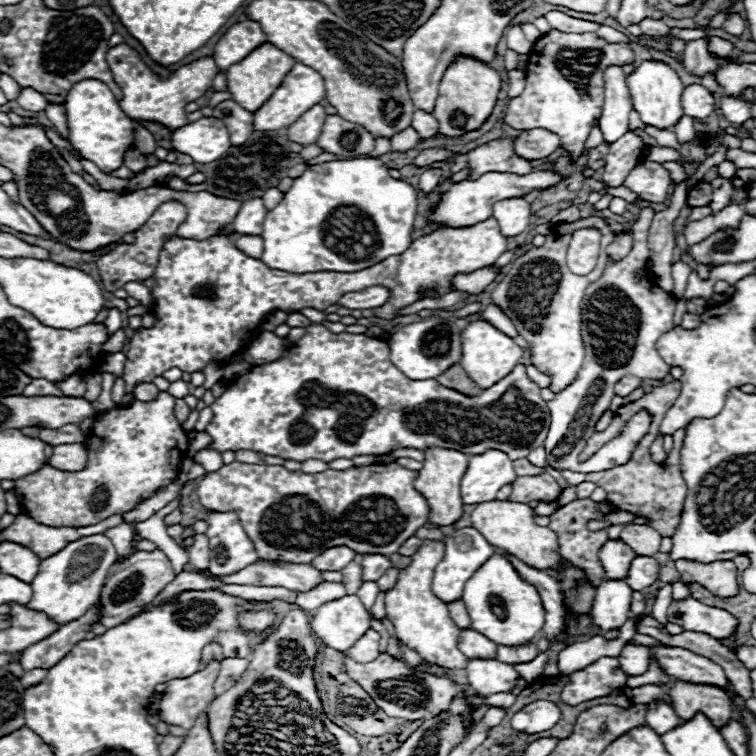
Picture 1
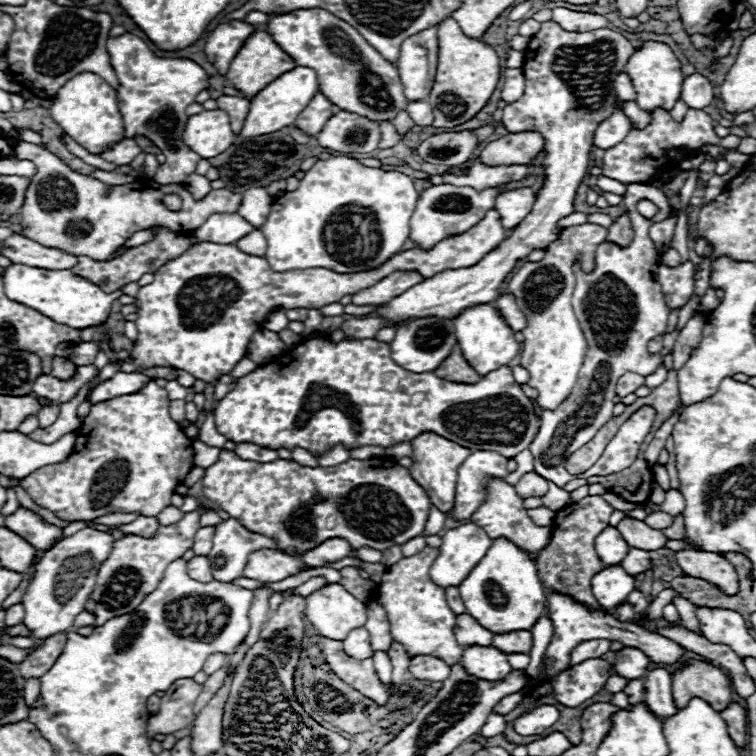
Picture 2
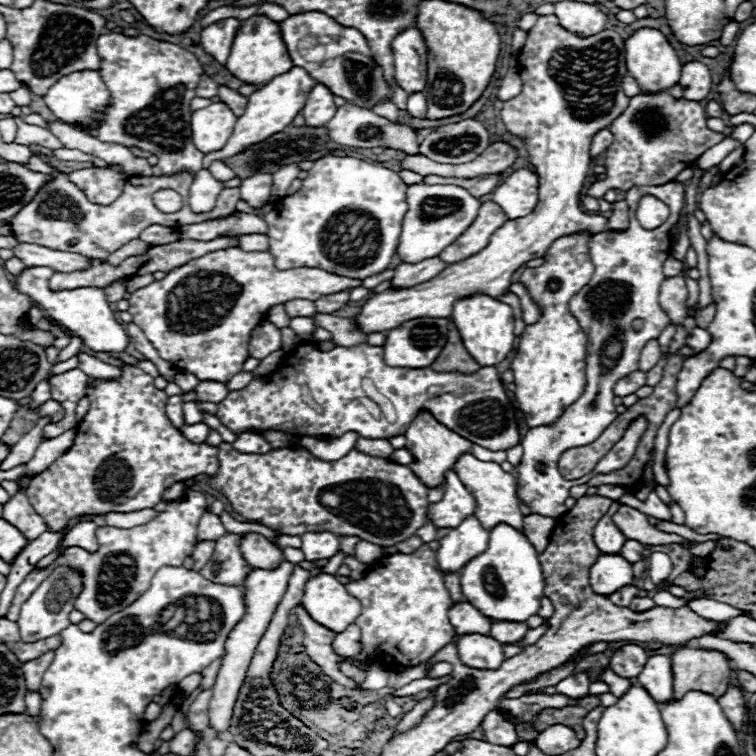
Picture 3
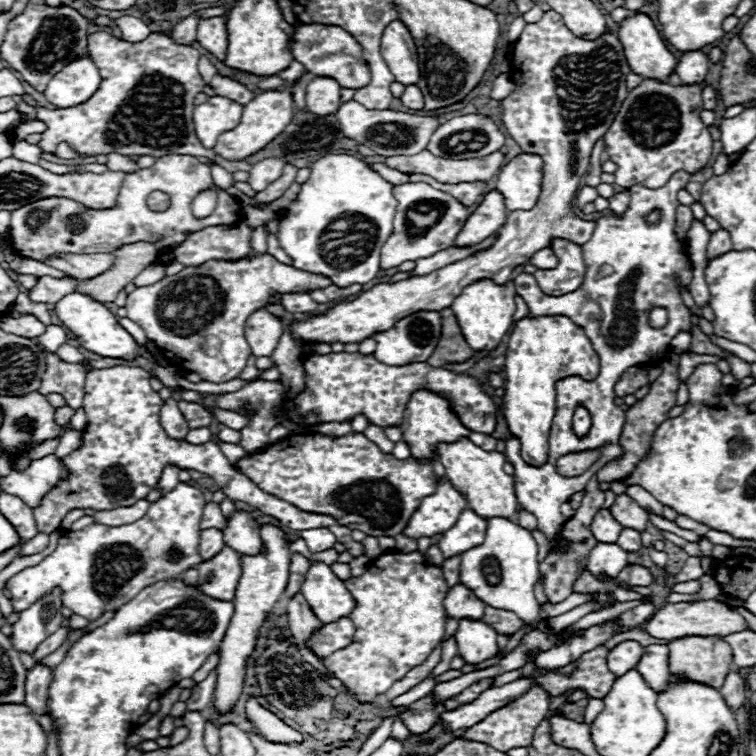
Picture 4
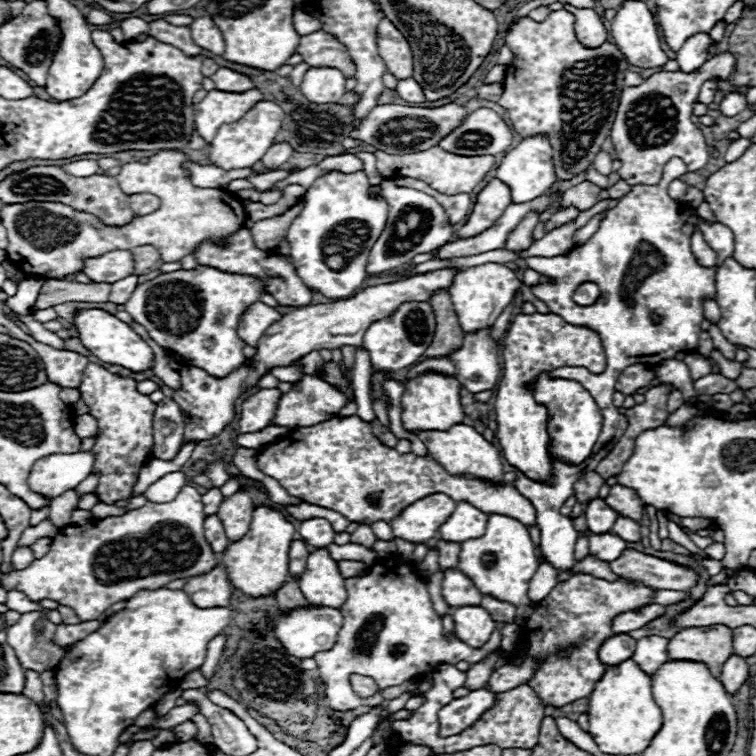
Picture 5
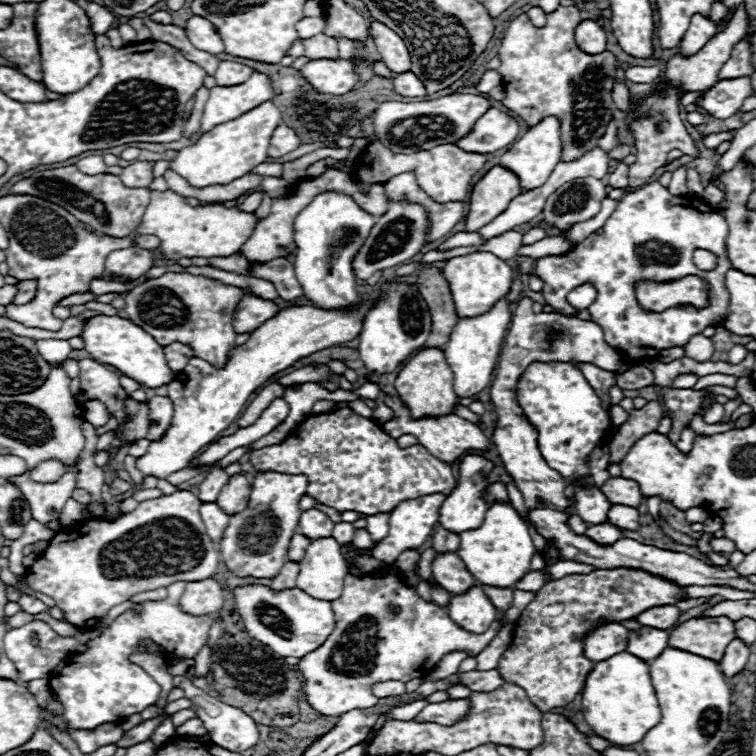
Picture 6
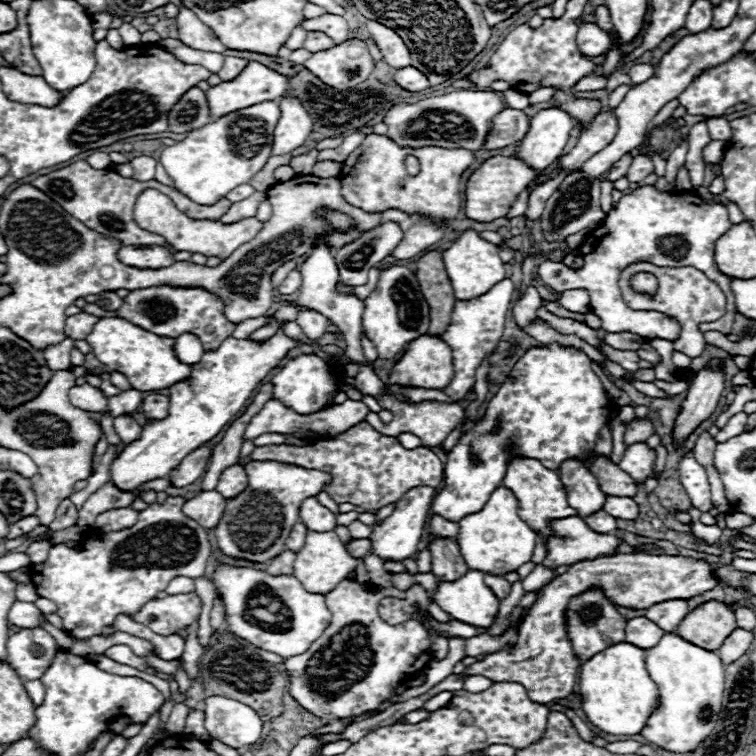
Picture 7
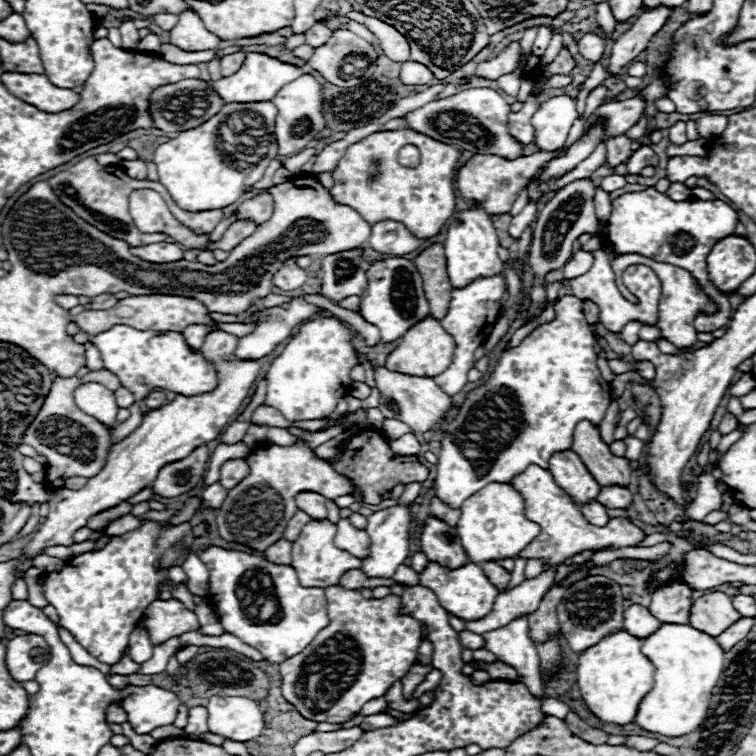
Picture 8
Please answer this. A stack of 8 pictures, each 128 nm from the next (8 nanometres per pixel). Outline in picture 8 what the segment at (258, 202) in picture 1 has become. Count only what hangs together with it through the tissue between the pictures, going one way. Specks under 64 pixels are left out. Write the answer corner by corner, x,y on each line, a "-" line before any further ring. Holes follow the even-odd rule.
302,74
292,84
286,84
284,88
280,88
280,92
276,92
276,98
272,98
272,102
278,108
276,142
278,142
278,152
282,156
292,156
302,152
308,146
308,142
316,140
318,132
326,128
326,120
322,114
324,90
322,90
322,84
310,74

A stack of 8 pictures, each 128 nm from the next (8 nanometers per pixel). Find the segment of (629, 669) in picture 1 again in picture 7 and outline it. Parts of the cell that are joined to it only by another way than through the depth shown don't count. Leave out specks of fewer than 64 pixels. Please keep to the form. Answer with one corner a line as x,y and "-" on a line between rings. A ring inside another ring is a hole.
598,586
588,588
586,592
574,596
568,606
566,606
566,632
568,632
568,640
574,646
576,656
586,662
588,658
592,658
596,652
602,652
604,648
618,644
624,640
624,626
626,626
626,618
616,610
616,606
604,596
604,592

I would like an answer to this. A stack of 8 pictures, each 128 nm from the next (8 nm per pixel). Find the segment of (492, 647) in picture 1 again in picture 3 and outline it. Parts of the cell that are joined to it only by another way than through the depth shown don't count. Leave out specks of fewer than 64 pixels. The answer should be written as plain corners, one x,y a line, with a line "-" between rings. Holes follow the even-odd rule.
468,600
452,604
448,618
456,634
474,634
474,632
488,634
490,632
490,620
482,612
478,612
472,604
468,604

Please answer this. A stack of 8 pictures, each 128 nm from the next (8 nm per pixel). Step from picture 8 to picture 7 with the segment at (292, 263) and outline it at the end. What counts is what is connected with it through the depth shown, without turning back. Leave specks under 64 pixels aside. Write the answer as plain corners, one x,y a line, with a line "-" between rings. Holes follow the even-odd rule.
292,270
292,272
284,278
284,282
280,284
280,292
282,292
282,294
292,294
292,292
296,292
296,290
300,288
300,284
302,284
302,274
300,274
298,270

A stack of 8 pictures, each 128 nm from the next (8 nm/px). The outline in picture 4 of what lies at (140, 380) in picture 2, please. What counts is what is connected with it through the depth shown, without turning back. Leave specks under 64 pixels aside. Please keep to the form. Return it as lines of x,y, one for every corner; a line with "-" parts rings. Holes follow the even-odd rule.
62,344
56,354
58,354
62,360
66,360
66,362
86,362
86,358
84,358
74,346
70,346
70,344

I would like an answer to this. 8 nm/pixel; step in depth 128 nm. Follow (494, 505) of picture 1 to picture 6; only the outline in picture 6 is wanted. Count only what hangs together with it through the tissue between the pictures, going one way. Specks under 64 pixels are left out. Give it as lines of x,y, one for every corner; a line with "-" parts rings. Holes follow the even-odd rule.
390,394
384,396
384,404
388,408
392,408
392,412
394,412
394,418
382,426
388,436
398,438
402,434
414,434
418,438
418,442
424,448
428,448
428,452
432,452
434,456
440,456
440,460
446,460
448,464
456,462
466,452
472,452
472,450
488,452
488,438
484,436
484,432
476,424
472,424
472,422
468,422
468,420
456,416
456,414
448,414
448,416
442,416
442,418
434,418
434,416
412,418
410,410
402,404
402,400
398,396
390,396

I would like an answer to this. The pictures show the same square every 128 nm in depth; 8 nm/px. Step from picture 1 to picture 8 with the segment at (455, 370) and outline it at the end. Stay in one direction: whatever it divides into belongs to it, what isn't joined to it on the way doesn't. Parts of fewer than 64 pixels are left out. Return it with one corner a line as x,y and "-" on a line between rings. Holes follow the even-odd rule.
436,242
436,244
428,246
426,250
422,250
412,262
416,264
416,268
422,276
426,300
430,304
430,314
436,320
442,320
448,312
450,292
452,292
452,284
446,274
444,246

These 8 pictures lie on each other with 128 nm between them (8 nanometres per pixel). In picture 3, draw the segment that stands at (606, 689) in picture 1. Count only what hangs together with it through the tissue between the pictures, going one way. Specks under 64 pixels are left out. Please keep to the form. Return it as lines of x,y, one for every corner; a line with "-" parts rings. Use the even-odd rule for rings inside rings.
572,674
558,684
548,687
546,694
562,692
562,694
568,694
572,698
582,698
588,692
588,684
590,684
590,678
586,674

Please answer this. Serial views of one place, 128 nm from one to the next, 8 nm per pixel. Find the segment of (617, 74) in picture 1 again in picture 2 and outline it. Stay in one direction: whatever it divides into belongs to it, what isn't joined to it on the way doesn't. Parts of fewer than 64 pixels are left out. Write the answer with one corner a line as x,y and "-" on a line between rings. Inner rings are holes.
618,74
616,76
614,90
616,90
620,100
636,100
636,92
634,92
634,86
632,86
632,80
628,78
628,74
-
616,110
608,120
600,122
596,132
594,132
594,146
606,150
612,148
614,144
622,142
624,136
628,134
630,126
628,126
628,118
622,114
622,110

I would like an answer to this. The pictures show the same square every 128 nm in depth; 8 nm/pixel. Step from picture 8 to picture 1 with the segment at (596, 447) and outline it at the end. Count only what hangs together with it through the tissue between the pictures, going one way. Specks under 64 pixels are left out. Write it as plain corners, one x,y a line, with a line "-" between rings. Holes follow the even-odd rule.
628,524
620,532
620,540
624,540
638,556
654,556
660,548
662,536
650,526

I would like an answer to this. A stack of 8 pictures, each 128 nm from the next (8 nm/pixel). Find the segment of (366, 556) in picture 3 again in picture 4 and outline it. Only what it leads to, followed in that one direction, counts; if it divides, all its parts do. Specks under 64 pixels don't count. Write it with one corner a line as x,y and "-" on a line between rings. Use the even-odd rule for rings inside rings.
114,366
114,368
92,368
86,376
86,396
84,412
88,426
84,428
84,446
70,456
62,458
66,468
72,472
66,482
60,482
44,498
40,508
34,508
36,526
40,532
50,534
60,528
62,518
72,508
94,508
94,510
112,510
118,506
132,506
134,502
146,498
150,488
160,480
166,464
176,464
180,470
196,470
208,474
226,496
232,500
242,500
264,514
276,518
282,526
292,530
308,528
328,528
334,532
338,542
346,546
352,556
362,556
362,544
354,542
350,528
344,528
332,516
316,516
316,512
300,512
294,504
266,496
248,476
238,472
220,452
220,446
206,442
192,446
184,440
170,440
160,426
160,408
164,400
150,388
150,374
136,366

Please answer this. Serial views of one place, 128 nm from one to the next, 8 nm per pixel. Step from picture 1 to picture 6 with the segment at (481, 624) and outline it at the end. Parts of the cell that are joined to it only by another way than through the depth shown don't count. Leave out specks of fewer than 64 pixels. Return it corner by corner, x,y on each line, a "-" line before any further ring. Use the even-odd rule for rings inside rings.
494,502
488,508
484,516
484,524
480,524
480,528
460,534
458,556
464,560
468,572
472,572
472,576
480,584
488,584
488,586
512,588
516,580
520,580
524,574
530,572
530,560
534,552
536,548
528,534
526,522
518,516
518,512
508,502

